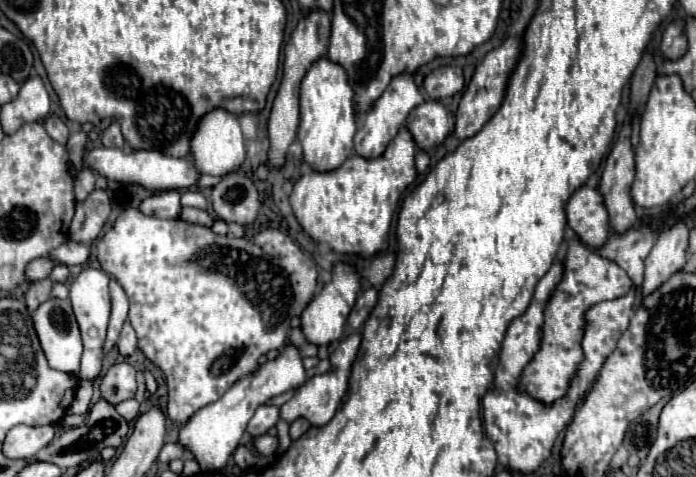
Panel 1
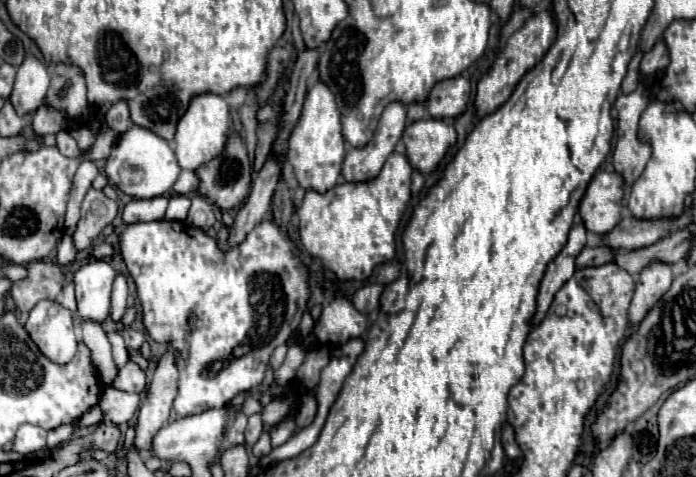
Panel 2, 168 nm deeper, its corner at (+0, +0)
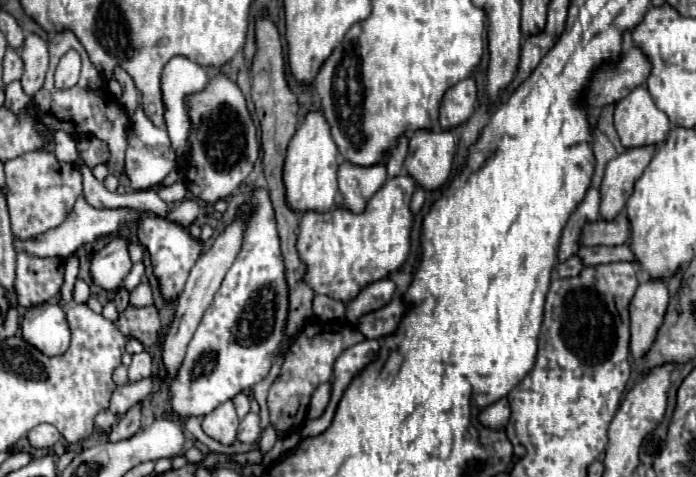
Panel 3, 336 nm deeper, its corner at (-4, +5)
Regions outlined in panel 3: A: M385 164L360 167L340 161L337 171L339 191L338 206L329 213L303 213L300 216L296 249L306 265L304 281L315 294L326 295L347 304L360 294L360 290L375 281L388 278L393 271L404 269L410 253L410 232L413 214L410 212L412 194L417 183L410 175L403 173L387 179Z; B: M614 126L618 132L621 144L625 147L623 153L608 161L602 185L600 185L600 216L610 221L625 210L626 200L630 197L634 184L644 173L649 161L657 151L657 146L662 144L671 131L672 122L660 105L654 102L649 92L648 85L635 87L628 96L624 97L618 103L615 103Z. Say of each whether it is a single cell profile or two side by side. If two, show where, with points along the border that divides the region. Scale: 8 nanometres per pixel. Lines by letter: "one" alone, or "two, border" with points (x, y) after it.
A: two, border (387, 180), (367, 201), (361, 212), (356, 213), (338, 206)
B: two, border (657, 145), (655, 143), (644, 144), (625, 149)

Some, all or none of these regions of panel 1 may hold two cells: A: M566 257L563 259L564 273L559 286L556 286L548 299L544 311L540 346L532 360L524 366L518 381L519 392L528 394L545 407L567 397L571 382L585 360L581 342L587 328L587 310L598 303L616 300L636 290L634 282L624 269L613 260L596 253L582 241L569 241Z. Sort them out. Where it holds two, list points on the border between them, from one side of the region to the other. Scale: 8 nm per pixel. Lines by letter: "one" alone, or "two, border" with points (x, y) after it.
A: one

